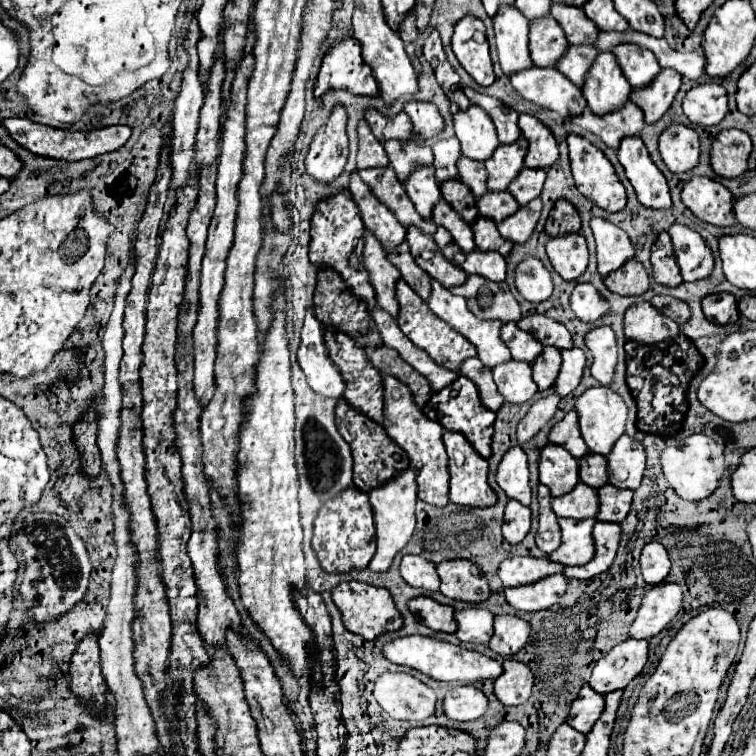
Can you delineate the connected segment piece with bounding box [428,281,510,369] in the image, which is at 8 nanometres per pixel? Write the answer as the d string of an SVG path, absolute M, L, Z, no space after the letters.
M432 281L432 293L430 293L430 297L428 297L428 307L430 307L442 321L446 321L454 331L462 333L462 335L478 349L478 359L480 359L486 367L494 369L496 365L500 365L500 363L504 363L504 361L510 359L510 351L508 351L508 347L502 343L502 339L500 339L502 321L498 321L498 319L494 319L494 321L492 321L492 319L478 319L478 317L466 307L466 299L452 295L452 293L450 293L446 287L442 287L438 281Z

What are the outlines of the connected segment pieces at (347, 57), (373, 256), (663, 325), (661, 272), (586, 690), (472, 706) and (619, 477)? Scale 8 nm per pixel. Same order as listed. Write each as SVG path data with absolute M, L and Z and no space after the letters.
M342 39L326 51L320 73L314 83L314 95L322 99L328 89L346 89L358 95L378 95L372 69L364 63L358 47L358 39Z
M368 231L364 233L366 245L364 245L364 267L370 275L370 283L376 293L376 303L388 311L392 317L398 315L398 301L396 301L396 281L400 279L400 271L388 261L386 251L370 235Z
M648 301L632 303L624 315L624 335L630 341L654 345L664 339L676 337L678 333L680 327L666 315L658 313Z
M662 231L652 247L652 267L654 267L654 281L668 287L678 287L682 283L678 263L672 251L672 239L666 231Z
M582 685L578 697L574 699L570 713L566 717L566 723L580 731L580 733L588 733L592 729L592 725L598 721L600 713L604 711L604 695L594 693L594 689L590 689L590 685Z
M462 685L446 693L442 707L446 717L454 721L474 721L486 713L488 699L480 689L472 685Z
M622 435L618 443L614 443L612 451L606 455L606 461L608 461L608 481L614 487L632 491L640 487L646 465L642 443L638 443L628 435Z

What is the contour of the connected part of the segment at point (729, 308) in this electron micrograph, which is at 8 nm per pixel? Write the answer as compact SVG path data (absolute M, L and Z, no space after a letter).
M718 293L718 295L706 295L702 299L702 311L710 323L726 325L738 321L738 307L736 299L730 293Z

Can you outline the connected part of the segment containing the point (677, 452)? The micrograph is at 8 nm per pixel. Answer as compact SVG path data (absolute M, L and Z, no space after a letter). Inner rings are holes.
M694 433L686 439L682 439L678 445L666 447L660 453L660 461L662 461L662 473L664 473L666 481L670 483L670 487L682 499L688 499L688 501L700 501L700 499L706 499L708 495L712 495L726 469L722 447L714 439L706 437L704 433Z

